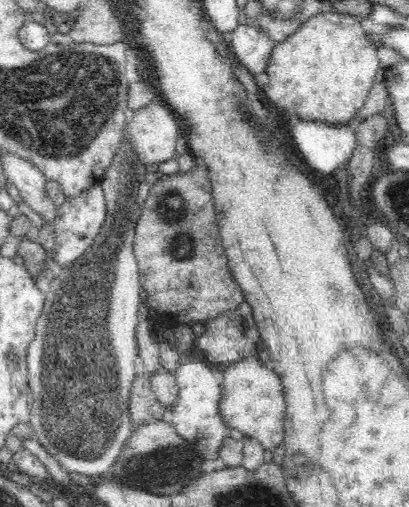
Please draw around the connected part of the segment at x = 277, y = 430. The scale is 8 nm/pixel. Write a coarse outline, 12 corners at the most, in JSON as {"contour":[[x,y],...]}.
{"contour":[[256,357],[220,368],[226,426],[284,442],[279,376]]}

